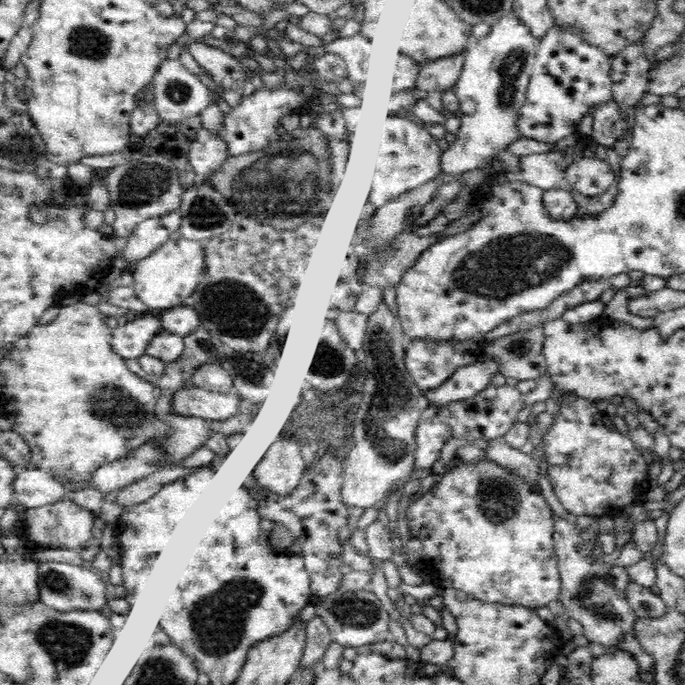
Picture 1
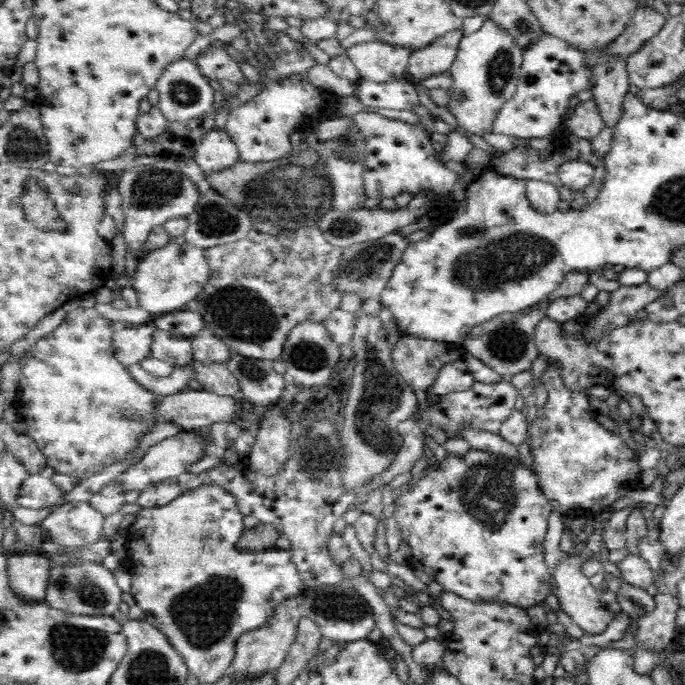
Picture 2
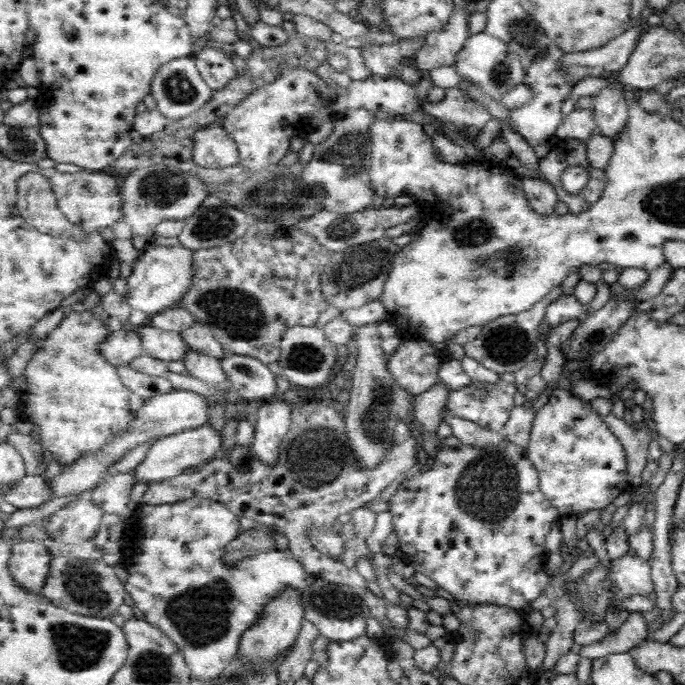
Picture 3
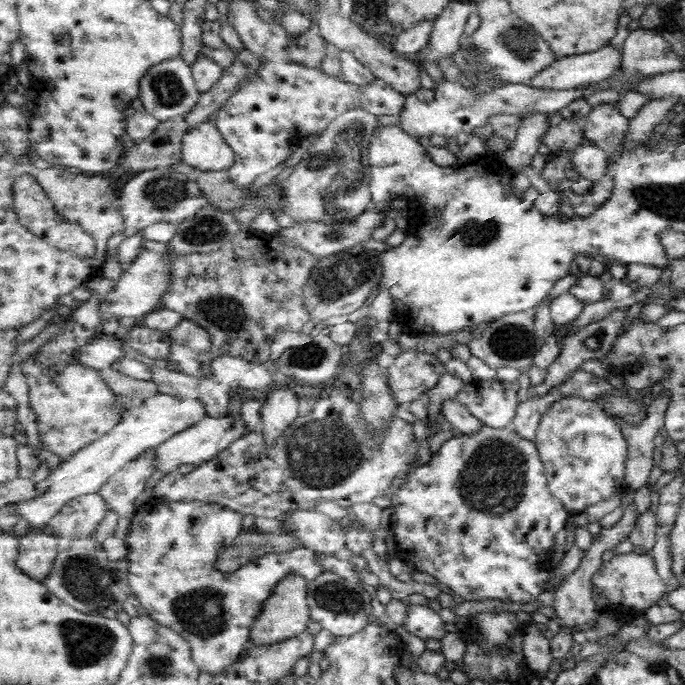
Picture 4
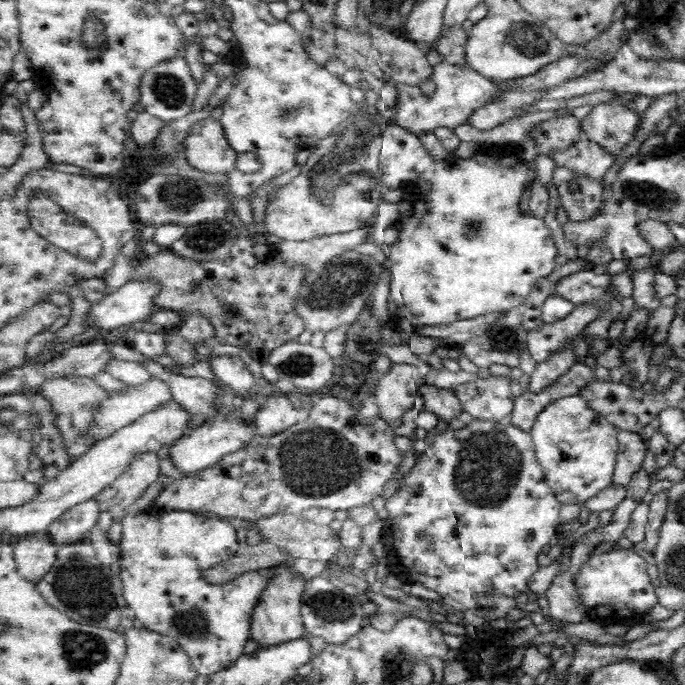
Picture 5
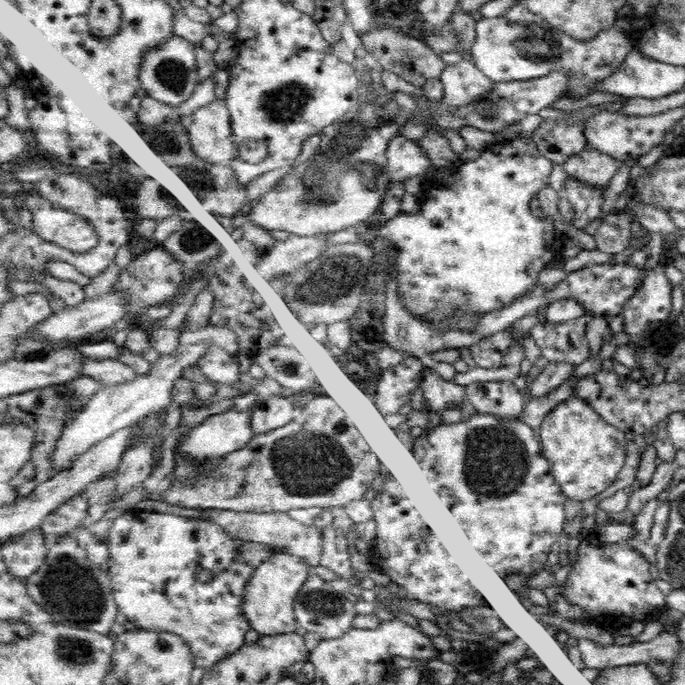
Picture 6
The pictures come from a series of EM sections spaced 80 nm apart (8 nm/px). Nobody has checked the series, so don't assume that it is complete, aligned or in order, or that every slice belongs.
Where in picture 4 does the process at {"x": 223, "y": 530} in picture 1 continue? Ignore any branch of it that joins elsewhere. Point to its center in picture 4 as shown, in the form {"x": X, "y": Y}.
{"x": 174, "y": 547}

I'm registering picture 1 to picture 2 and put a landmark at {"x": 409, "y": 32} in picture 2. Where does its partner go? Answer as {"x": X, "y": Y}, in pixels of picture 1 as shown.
{"x": 421, "y": 37}

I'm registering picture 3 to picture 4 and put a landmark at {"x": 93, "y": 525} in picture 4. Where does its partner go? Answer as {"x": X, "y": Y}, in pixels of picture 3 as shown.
{"x": 87, "y": 528}

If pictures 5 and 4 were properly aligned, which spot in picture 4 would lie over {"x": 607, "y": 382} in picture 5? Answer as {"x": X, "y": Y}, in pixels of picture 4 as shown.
{"x": 614, "y": 385}

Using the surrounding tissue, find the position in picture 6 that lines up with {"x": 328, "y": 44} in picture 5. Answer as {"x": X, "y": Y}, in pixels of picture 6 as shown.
{"x": 336, "y": 30}

